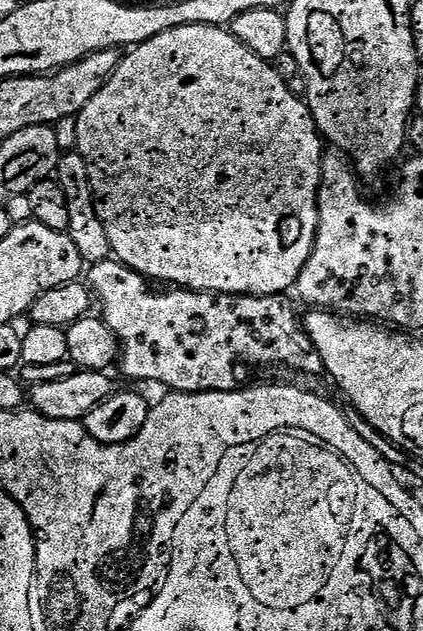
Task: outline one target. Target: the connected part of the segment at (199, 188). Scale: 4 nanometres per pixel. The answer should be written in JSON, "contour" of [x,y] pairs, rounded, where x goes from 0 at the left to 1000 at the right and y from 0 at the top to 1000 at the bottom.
{"contour":[[[433,41],[383,51],[374,57],[357,60],[352,67],[338,67],[331,73],[310,81],[312,86],[286,97],[281,108],[265,116],[265,125],[229,146],[203,165],[203,171],[191,174],[180,193],[180,219],[227,249],[227,263],[246,274],[246,282],[255,287],[255,307],[265,312],[265,334],[251,339],[248,361],[258,374],[258,387],[265,390],[265,403],[272,414],[288,415],[329,434],[338,434],[343,442],[362,444],[371,441],[378,447],[407,447],[409,455],[452,460],[456,463],[489,463],[513,469],[525,466],[671,466],[681,458],[697,455],[709,444],[709,433],[733,412],[738,396],[747,391],[747,365],[757,360],[757,304],[761,300],[761,263],[757,269],[757,225],[761,214],[747,203],[747,192],[738,189],[738,177],[728,173],[726,160],[709,155],[671,132],[671,124],[650,111],[650,103],[636,101],[579,73],[553,52],[518,41]]]}

